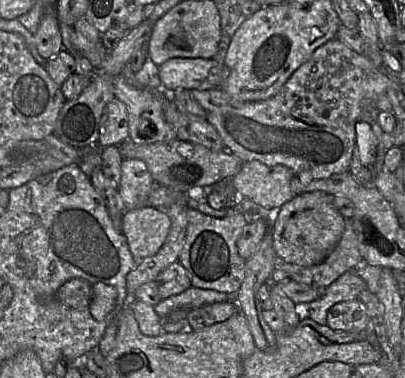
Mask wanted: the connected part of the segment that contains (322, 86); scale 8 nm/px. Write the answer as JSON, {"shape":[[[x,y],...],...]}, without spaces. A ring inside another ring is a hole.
{"shape":[[[333,38],[317,48],[311,57],[304,62],[284,83],[280,91],[273,97],[262,101],[239,102],[226,93],[221,88],[208,90],[191,90],[192,97],[206,112],[206,120],[213,125],[221,137],[225,150],[240,158],[243,162],[259,161],[267,166],[282,165],[290,169],[295,175],[302,171],[310,173],[314,180],[320,180],[330,177],[332,174],[344,173],[349,171],[352,152],[356,144],[356,124],[367,109],[373,109],[377,100],[383,94],[386,94],[389,83],[389,76],[383,69],[378,69],[367,57],[355,52],[349,46],[337,38]]]}

